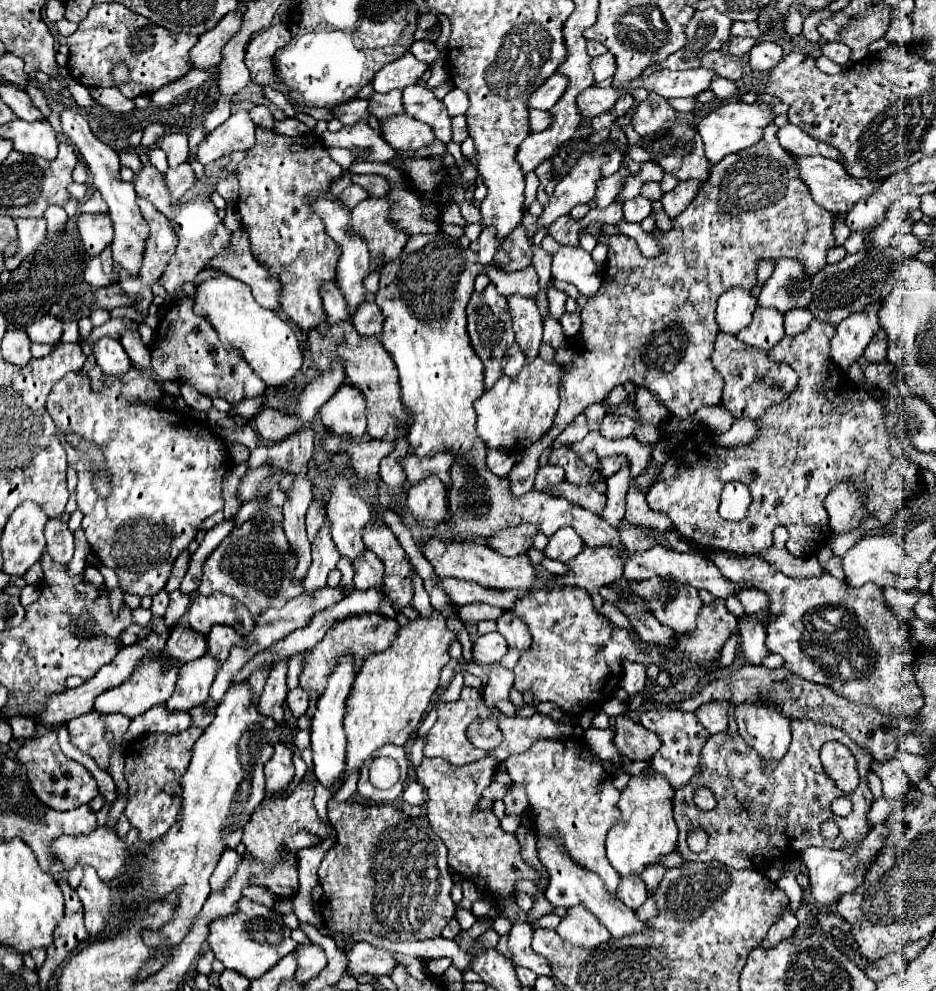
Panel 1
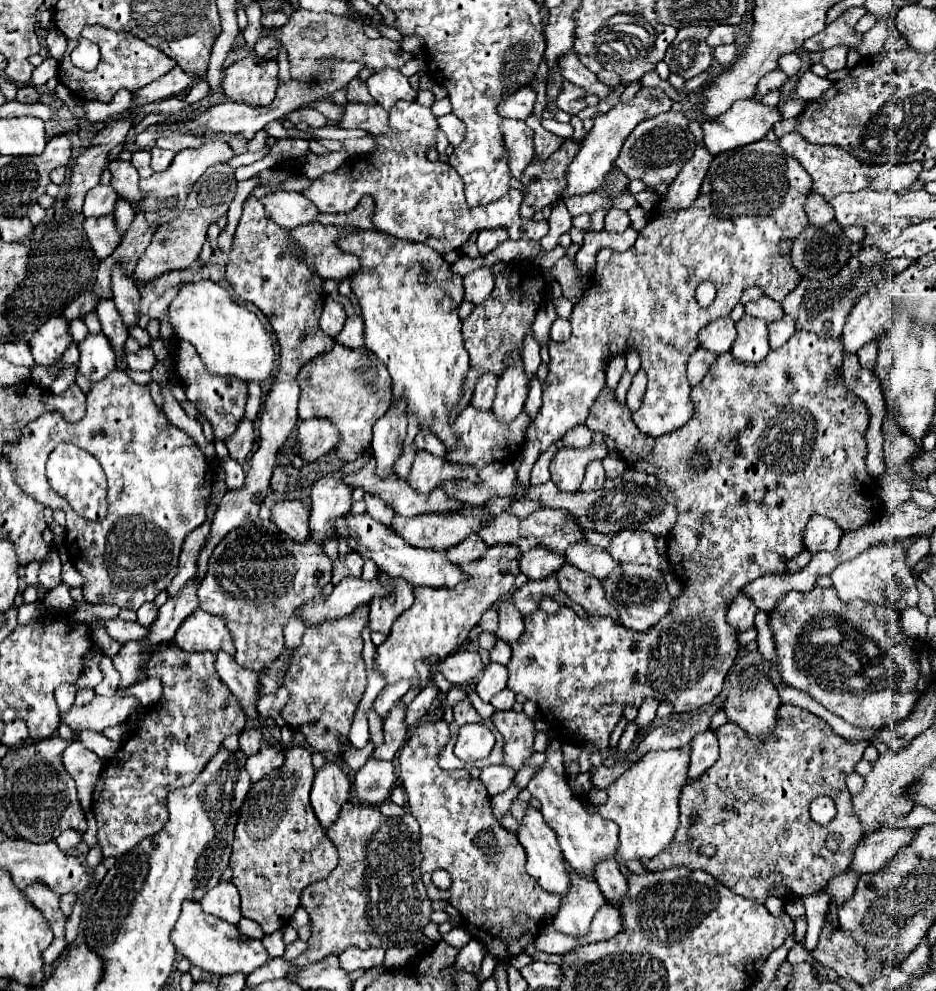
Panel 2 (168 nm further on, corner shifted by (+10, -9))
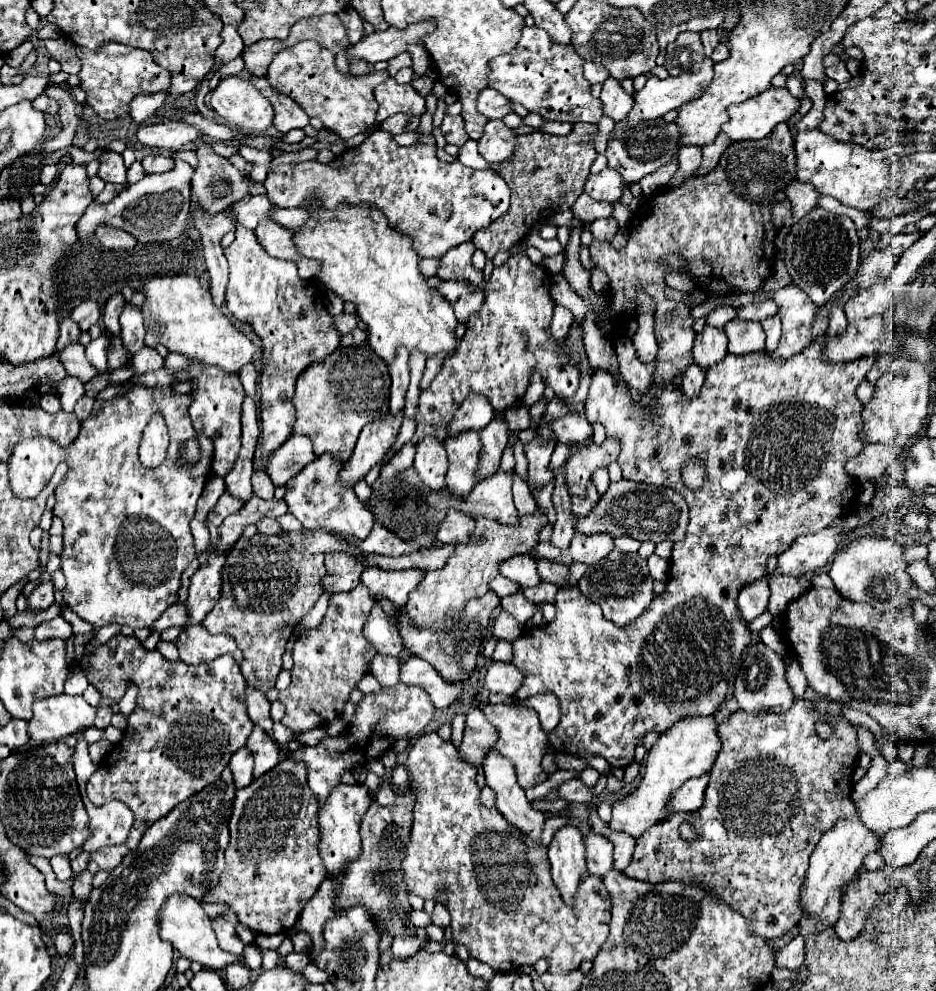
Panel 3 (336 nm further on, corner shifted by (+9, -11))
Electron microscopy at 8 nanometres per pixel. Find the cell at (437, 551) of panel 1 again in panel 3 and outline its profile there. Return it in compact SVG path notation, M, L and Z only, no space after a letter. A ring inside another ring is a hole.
M321 455L315 461L311 461L297 477L293 477L285 489L285 503L289 505L289 511L301 521L307 529L327 529L343 537L357 537L365 539L373 527L373 515L367 509L365 503L359 501L359 497L353 493L353 489L345 489L341 481L337 481L339 471L345 467L343 461L337 461L333 455Z

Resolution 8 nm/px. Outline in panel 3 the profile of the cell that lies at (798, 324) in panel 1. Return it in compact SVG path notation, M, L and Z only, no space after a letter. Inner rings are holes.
M779 315L763 319L761 325L767 333L767 351L775 351L777 345L779 345L779 339L781 339L781 319L779 319Z

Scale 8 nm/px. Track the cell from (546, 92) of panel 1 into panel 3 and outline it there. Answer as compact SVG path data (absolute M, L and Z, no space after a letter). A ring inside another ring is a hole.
M485 87L477 97L477 109L487 119L503 119L507 113L511 113L511 101L495 89Z

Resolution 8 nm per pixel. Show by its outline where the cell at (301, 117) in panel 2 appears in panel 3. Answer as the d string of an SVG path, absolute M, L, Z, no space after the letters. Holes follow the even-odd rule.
M265 89L265 91L261 91L261 95L265 95L275 109L273 125L279 133L285 135L291 129L303 129L309 123L309 115L291 97L275 93L273 89Z

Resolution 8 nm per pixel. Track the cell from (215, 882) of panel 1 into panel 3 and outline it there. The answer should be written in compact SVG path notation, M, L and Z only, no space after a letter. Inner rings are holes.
M233 909L227 911L225 917L219 917L219 919L213 919L213 929L217 933L217 939L219 939L219 945L221 949L233 953L233 955L243 955L243 941L237 937L237 931L235 931L235 925L237 925L237 915L233 913Z

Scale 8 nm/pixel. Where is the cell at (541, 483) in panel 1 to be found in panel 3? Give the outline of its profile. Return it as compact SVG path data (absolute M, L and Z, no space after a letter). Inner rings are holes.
M535 435L529 443L525 443L525 457L529 461L529 477L537 485L545 485L555 477L553 471L549 471L549 459L555 445L549 445L549 441L541 441L539 435Z

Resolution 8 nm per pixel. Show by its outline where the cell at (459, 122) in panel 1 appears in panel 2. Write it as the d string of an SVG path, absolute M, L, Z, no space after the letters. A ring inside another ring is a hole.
M444 115L444 117L438 117L438 123L440 123L440 129L446 133L448 141L452 147L458 147L464 139L464 133L466 133L466 125L456 117L456 115Z

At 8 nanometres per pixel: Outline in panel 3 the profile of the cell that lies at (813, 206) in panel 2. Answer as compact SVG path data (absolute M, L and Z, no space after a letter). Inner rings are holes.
M793 179L787 187L785 187L785 193L787 197L791 199L793 203L793 215L795 215L795 221L799 217L805 217L811 209L817 207L817 189L813 189L813 185L805 185L797 179Z

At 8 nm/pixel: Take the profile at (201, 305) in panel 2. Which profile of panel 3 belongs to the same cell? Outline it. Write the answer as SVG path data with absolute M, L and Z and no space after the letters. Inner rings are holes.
M175 275L175 277L153 277L141 289L145 303L141 307L145 319L145 345L165 345L167 351L181 353L189 359L199 359L203 365L217 365L227 373L237 373L243 365L253 361L257 347L237 331L235 325L213 305L209 289L201 287L197 277Z

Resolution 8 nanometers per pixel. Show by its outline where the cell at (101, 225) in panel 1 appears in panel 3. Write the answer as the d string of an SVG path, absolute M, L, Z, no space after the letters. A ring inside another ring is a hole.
M101 225L95 235L101 241L101 245L107 249L133 249L137 245L137 239L133 239L133 235L121 231L121 229L105 227L105 225Z

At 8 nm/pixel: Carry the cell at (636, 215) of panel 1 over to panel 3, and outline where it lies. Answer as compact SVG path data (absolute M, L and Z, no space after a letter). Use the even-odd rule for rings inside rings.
M613 217L597 219L597 221L589 223L589 231L591 231L593 237L599 239L599 241L611 241L611 239L615 237L617 229L619 229L619 225L617 225L617 221L615 221Z

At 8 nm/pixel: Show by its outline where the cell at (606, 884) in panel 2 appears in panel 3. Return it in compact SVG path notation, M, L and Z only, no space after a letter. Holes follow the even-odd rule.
M589 831L585 835L585 849L589 875L603 877L613 867L613 845L595 831Z

